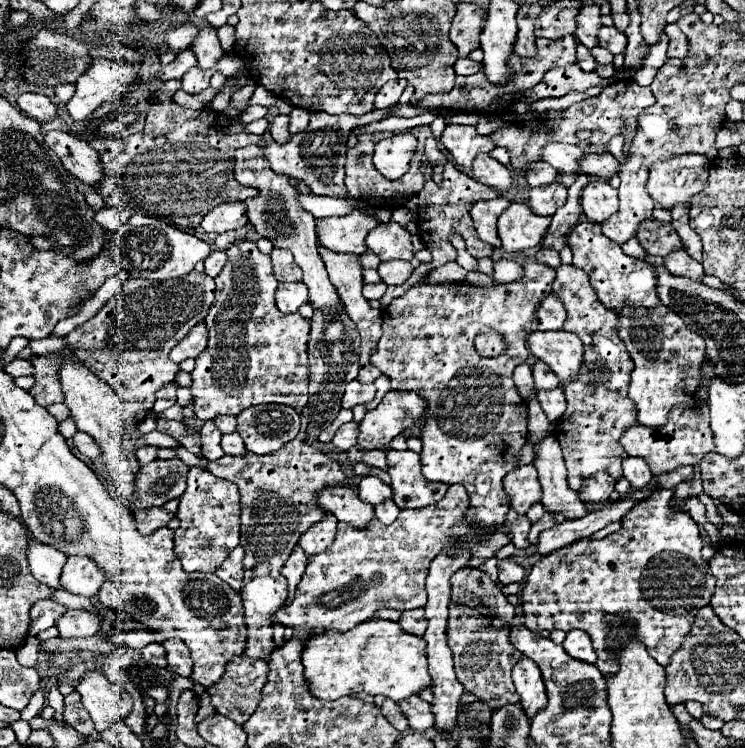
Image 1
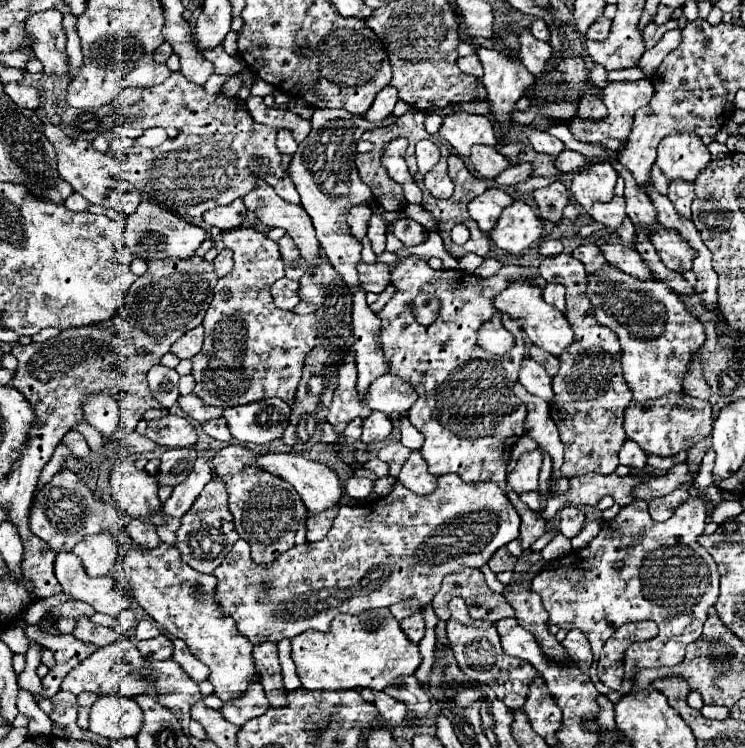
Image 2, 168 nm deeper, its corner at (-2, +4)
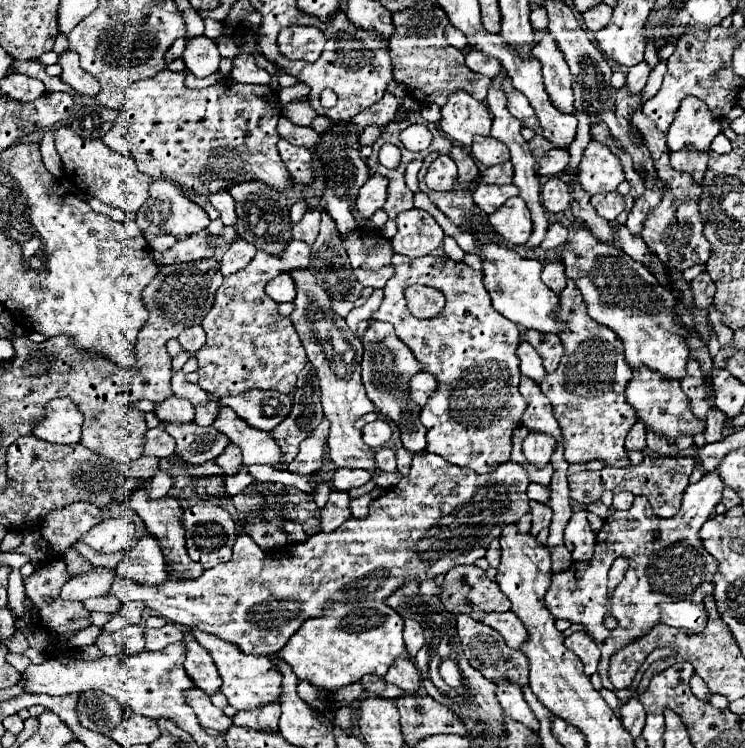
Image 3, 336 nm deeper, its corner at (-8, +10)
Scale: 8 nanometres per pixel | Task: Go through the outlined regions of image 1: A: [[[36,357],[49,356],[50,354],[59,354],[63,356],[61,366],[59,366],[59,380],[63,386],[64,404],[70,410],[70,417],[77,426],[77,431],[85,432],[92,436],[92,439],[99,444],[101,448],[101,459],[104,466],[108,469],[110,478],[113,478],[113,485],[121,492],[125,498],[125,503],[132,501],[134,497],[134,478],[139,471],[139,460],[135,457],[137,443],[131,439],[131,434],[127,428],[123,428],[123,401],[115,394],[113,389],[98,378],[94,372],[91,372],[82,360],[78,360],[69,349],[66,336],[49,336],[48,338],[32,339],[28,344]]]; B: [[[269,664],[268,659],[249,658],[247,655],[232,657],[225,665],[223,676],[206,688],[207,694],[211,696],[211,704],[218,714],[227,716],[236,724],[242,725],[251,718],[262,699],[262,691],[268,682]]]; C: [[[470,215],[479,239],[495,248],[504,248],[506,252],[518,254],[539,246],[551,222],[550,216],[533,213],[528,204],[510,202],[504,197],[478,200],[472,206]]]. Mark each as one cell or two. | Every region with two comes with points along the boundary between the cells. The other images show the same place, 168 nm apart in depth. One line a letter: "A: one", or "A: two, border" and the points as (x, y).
A: one
B: one
C: two, border (510, 202), (498, 216), (496, 222), (497, 235), (502, 247)

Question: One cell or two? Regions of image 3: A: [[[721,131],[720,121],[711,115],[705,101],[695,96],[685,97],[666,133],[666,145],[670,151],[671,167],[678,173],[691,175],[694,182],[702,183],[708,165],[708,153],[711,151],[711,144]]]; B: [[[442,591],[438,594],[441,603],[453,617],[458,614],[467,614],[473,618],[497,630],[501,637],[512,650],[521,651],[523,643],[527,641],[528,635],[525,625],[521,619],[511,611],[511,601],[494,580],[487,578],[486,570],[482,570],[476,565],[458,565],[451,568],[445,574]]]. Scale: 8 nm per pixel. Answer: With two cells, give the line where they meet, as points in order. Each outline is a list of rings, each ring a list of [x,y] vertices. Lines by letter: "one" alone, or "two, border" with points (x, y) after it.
A: two, border (670, 152), (690, 148), (707, 153)
B: two, border (510, 610), (486, 613), (481, 620)

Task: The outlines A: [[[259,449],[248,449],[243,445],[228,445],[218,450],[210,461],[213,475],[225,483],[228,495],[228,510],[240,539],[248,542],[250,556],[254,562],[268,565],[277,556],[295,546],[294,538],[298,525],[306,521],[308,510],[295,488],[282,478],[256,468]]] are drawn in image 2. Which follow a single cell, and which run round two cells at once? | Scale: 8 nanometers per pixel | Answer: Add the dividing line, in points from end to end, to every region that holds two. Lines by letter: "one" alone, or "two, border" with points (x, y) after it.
A: one

